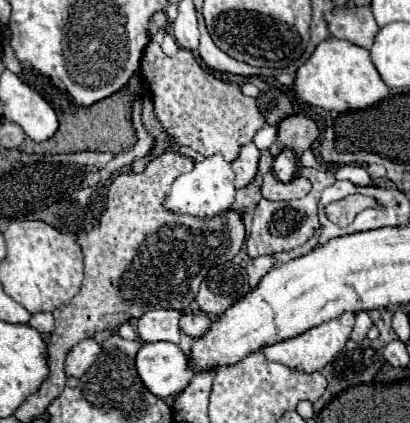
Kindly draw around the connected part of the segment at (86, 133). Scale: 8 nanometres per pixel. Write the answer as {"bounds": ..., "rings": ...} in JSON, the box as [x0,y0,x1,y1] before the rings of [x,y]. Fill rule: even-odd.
{"bounds":[19,85,135,153],"rings":[[[49,85],[45,89],[45,97],[47,97],[47,101],[53,107],[57,107],[55,111],[59,115],[59,129],[57,129],[55,137],[51,137],[47,141],[41,141],[41,143],[25,139],[19,145],[19,149],[25,151],[25,153],[77,153],[77,151],[123,153],[123,151],[127,151],[133,145],[133,141],[135,141],[135,129],[129,127],[131,121],[127,121],[127,117],[117,117],[117,115],[121,115],[123,111],[129,113],[127,109],[131,109],[129,105],[133,105],[135,97],[133,95],[125,95],[125,93],[127,93],[127,87],[117,91],[117,93],[113,93],[107,99],[101,99],[101,101],[93,103],[91,107],[83,107],[83,105],[77,105],[69,93],[59,91],[57,87]],[[129,129],[131,129],[131,133],[129,133]],[[129,137],[131,137],[131,145],[129,145]]]}

